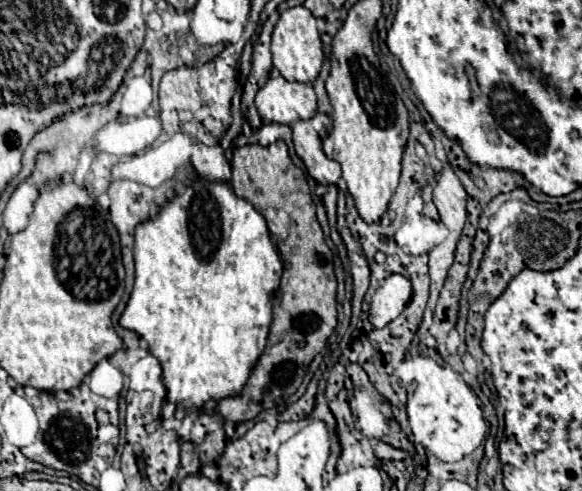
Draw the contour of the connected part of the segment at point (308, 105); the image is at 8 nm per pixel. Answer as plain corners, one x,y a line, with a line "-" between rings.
271,76
257,92
255,106
263,120
293,126
297,120
315,116
317,96
311,84
287,82
283,76

